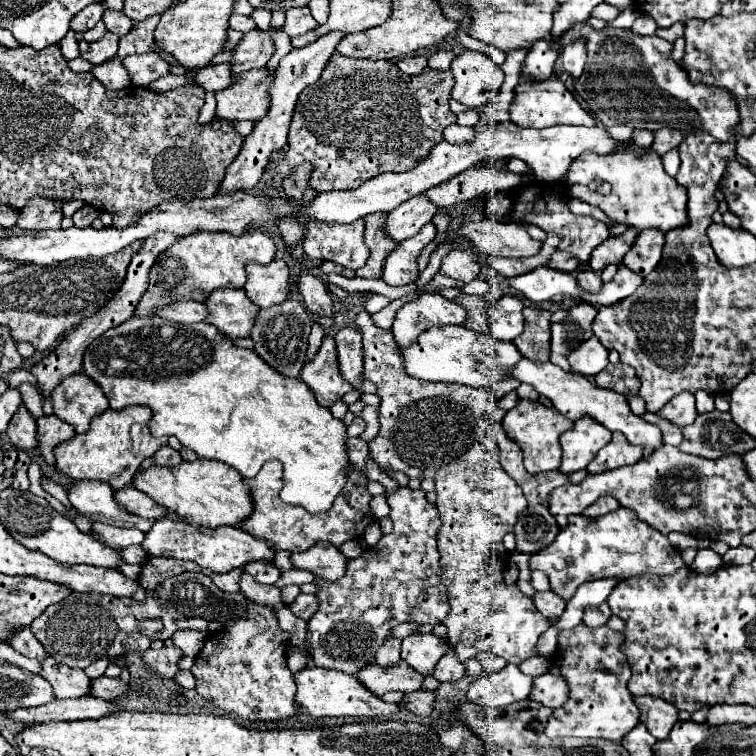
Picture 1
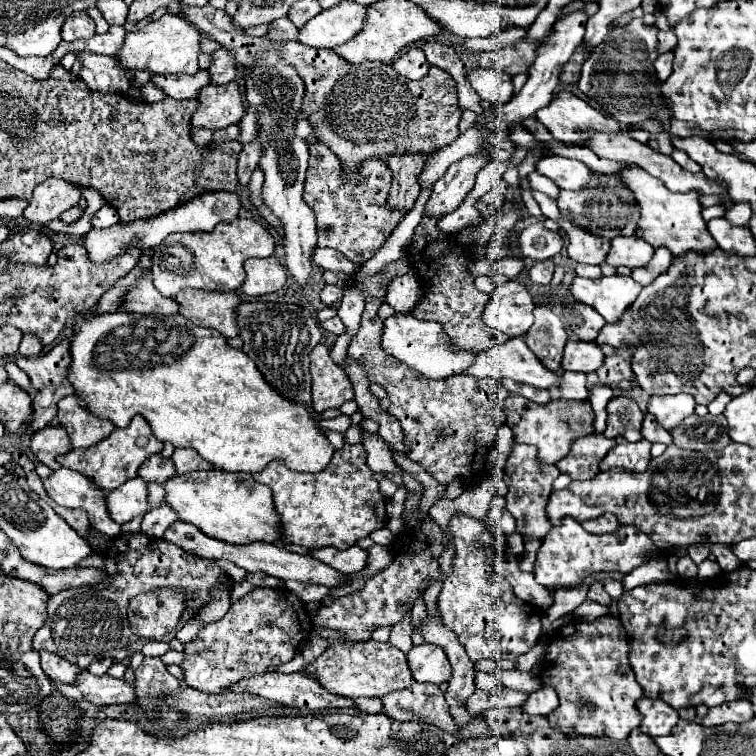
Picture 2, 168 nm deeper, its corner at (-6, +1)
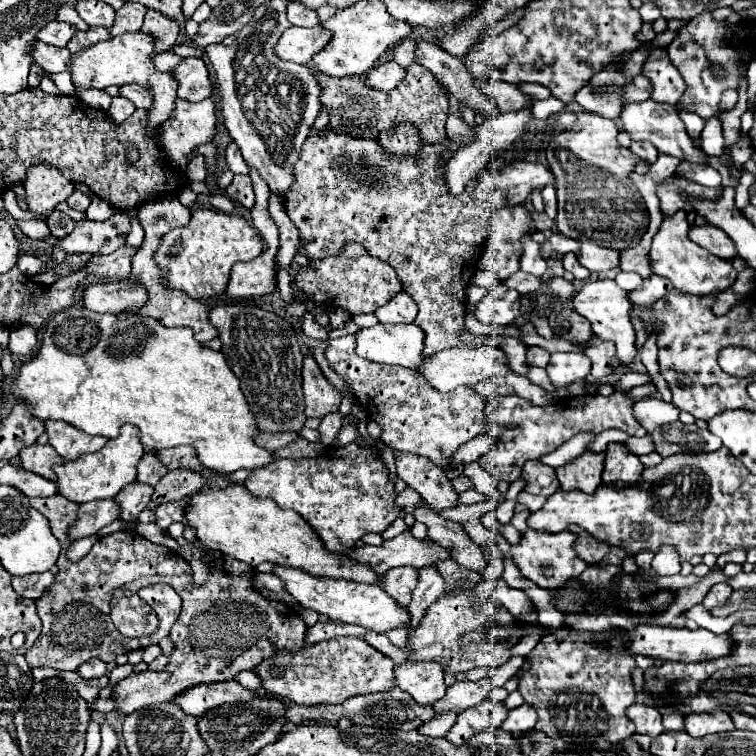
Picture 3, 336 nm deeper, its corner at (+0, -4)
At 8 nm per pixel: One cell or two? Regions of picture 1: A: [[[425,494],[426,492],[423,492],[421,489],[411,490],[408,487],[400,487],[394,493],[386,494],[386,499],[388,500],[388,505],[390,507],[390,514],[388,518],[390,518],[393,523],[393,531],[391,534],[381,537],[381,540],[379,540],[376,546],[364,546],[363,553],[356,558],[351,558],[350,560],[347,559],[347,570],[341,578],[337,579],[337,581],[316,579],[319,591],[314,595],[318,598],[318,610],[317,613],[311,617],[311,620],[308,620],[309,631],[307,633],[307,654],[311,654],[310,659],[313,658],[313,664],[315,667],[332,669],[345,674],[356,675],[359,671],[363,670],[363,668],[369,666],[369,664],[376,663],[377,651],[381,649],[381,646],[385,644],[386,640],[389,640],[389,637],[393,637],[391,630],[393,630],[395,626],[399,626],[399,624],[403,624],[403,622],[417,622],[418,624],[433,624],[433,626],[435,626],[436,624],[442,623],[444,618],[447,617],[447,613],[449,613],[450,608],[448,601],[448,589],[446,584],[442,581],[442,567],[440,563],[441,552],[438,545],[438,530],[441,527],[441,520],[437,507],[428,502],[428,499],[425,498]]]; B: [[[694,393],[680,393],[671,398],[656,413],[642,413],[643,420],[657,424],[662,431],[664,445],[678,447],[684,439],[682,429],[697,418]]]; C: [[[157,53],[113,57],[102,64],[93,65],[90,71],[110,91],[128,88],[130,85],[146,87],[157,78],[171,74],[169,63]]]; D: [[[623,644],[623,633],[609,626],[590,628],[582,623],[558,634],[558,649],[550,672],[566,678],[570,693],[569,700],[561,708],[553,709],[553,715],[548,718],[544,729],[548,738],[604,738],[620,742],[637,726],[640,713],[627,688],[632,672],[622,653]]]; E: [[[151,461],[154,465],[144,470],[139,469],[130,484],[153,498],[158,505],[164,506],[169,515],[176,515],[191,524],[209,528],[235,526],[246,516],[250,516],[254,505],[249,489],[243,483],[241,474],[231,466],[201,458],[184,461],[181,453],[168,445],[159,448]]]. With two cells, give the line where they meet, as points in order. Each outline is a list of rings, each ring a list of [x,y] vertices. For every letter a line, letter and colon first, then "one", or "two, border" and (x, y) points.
A: one
B: two, border (655, 413), (669, 421), (682, 427)
C: two, border (120, 57), (119, 61), (126, 70), (132, 84)
D: one
E: two, border (184, 461), (171, 466), (154, 465)

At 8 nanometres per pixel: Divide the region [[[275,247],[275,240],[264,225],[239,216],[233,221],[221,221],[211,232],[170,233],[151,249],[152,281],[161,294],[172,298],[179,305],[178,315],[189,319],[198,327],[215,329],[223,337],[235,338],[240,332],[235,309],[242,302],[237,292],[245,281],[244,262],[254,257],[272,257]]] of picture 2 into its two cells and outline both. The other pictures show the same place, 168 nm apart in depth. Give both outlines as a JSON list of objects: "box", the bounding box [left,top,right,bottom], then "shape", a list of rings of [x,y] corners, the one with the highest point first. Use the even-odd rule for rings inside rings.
[{"box":[151,216,275,298],"shape":[[[239,216],[233,221],[221,221],[211,232],[170,233],[151,249],[152,281],[155,288],[168,298],[186,288],[237,293],[245,281],[245,260],[272,257],[275,247],[275,240],[264,225]]]},{"box":[172,288,241,337],"shape":[[[186,288],[172,298],[179,305],[178,315],[198,327],[219,331],[223,337],[239,335],[235,309],[241,303],[236,292],[212,292]]]}]

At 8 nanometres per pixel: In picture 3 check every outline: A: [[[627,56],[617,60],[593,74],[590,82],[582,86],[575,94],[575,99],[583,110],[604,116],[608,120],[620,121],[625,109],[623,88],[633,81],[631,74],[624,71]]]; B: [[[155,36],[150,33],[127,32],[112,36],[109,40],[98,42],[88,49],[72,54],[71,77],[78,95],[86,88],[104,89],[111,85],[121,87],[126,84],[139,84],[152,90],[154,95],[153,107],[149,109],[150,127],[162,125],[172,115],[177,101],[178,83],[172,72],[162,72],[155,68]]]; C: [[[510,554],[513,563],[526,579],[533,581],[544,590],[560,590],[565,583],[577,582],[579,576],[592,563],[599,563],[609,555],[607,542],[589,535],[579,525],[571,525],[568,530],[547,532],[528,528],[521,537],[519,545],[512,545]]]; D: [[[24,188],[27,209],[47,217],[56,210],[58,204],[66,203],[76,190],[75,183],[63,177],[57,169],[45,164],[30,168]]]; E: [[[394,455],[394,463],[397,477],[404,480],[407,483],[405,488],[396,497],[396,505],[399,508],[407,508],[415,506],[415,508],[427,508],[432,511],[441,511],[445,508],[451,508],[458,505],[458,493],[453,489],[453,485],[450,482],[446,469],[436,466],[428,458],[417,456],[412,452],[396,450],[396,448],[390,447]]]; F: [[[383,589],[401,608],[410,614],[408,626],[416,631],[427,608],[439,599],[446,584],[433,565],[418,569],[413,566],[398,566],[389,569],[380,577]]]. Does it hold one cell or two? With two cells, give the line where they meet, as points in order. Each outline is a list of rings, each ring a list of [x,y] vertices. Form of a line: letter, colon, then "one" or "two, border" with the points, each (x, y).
A: one
B: one
C: two, border (568, 530), (576, 536), (574, 545), (576, 553), (589, 564)
D: one
E: two, border (407, 486), (412, 487), (431, 508)
F: two, border (418, 569), (417, 583), (412, 590), (408, 610)

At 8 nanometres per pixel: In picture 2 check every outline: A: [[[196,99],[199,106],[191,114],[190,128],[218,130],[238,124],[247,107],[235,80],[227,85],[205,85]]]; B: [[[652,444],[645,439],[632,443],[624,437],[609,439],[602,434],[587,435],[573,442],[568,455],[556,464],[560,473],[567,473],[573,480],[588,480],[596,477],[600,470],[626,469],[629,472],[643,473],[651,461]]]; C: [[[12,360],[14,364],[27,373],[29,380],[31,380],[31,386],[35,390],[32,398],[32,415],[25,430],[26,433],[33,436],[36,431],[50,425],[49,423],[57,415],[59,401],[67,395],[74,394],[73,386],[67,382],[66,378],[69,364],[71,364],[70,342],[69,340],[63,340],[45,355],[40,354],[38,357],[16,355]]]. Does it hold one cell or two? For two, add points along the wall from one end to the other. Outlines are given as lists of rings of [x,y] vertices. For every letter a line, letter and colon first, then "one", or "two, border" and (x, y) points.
A: one
B: two, border (616, 438), (614, 445), (600, 460), (600, 469)
C: one

